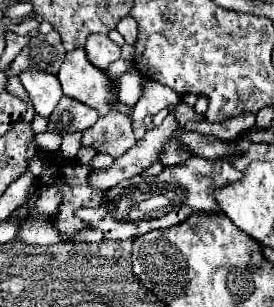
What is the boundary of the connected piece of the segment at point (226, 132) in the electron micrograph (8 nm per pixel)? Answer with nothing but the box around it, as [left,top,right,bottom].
[185,112,255,140]

